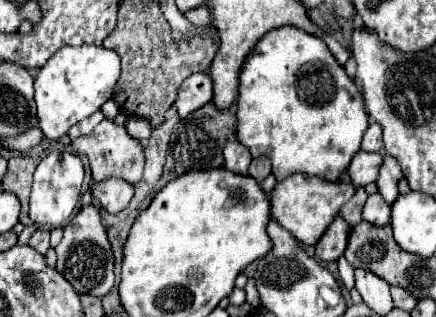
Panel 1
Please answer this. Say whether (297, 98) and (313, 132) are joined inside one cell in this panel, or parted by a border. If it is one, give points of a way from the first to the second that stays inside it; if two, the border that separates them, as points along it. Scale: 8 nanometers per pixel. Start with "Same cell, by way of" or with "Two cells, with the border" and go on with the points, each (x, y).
Same cell, by way of (304, 116)

